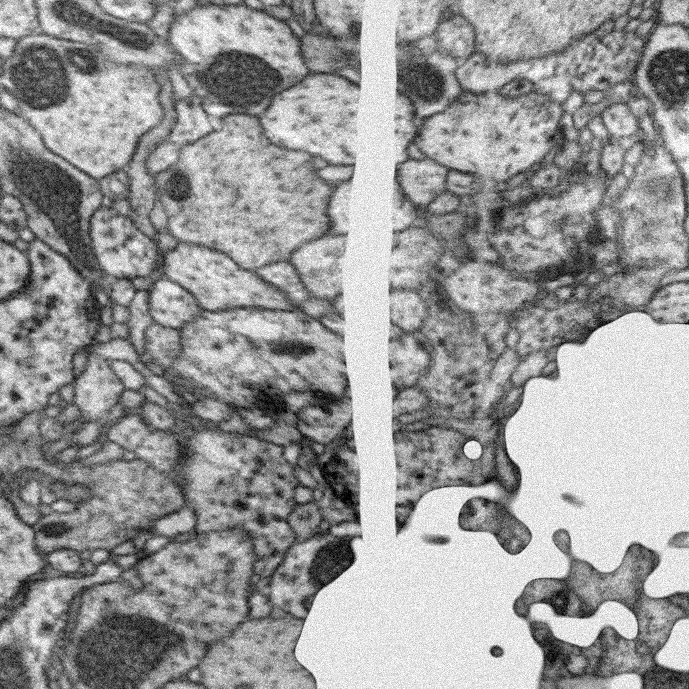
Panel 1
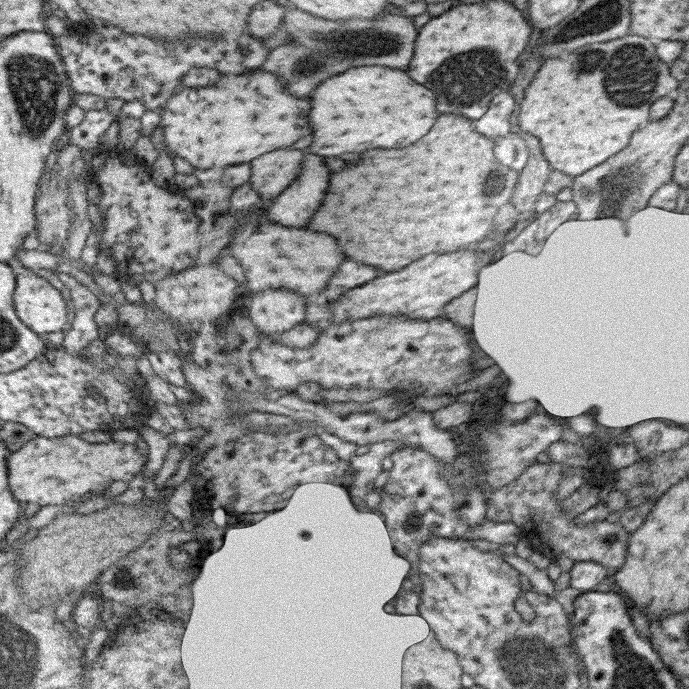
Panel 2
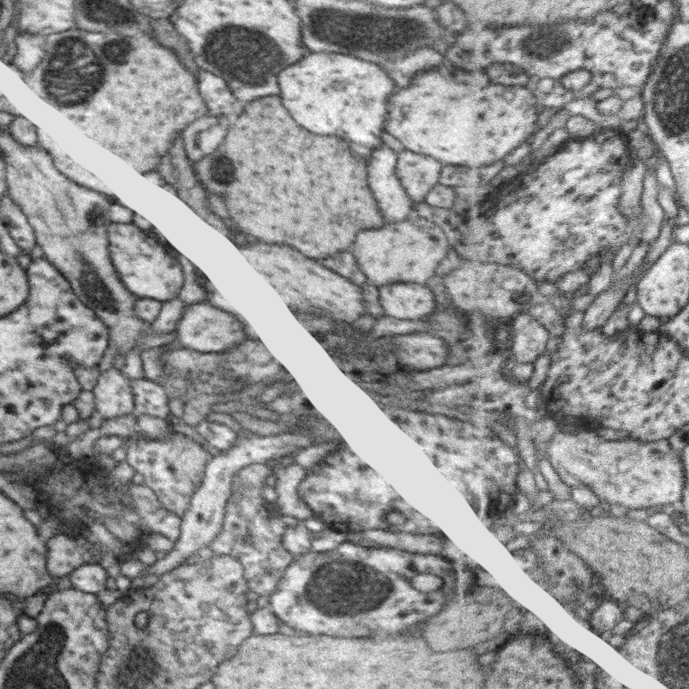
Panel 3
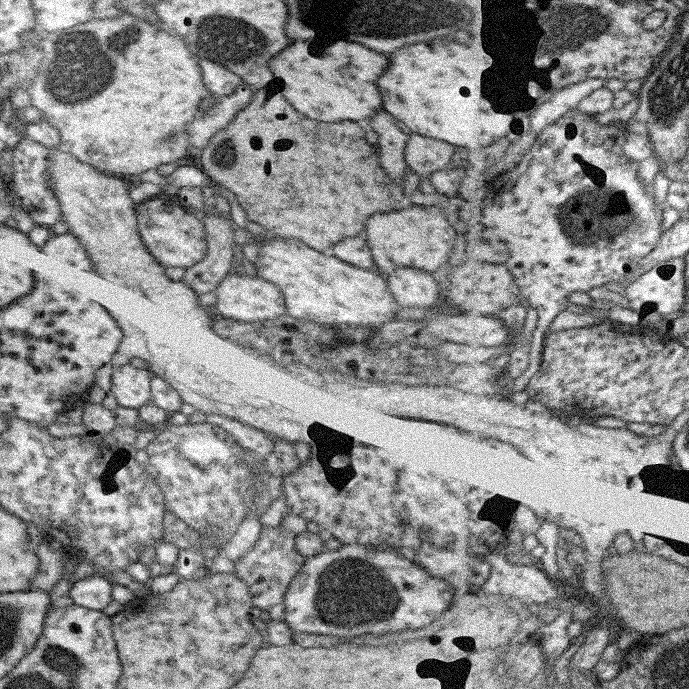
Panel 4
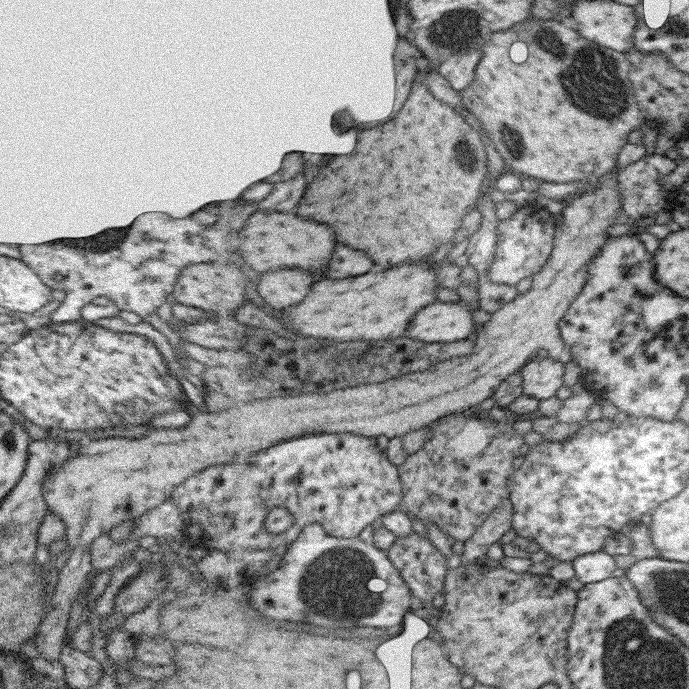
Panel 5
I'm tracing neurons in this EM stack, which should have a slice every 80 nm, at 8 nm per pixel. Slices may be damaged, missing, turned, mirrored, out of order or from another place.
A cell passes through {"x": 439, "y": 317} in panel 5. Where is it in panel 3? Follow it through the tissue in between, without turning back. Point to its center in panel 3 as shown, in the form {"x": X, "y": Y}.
{"x": 201, "y": 329}

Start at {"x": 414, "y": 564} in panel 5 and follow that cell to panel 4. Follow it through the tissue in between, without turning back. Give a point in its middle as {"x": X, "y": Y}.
{"x": 271, "y": 562}

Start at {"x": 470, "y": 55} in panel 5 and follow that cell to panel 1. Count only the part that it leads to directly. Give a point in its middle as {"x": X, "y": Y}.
{"x": 190, "y": 124}

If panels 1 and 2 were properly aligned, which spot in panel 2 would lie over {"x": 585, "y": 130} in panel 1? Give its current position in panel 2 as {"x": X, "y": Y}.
{"x": 126, "y": 131}

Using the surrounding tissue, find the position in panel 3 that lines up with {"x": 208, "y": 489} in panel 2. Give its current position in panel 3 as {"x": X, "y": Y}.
{"x": 493, "y": 479}

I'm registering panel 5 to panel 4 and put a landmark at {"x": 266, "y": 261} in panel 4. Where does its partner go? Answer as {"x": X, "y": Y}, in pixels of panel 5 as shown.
{"x": 442, "y": 282}

